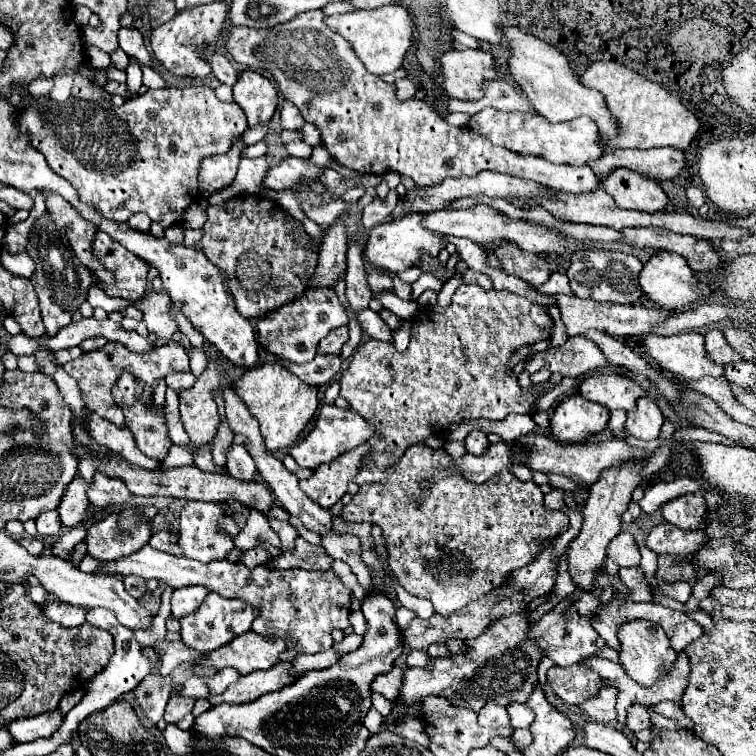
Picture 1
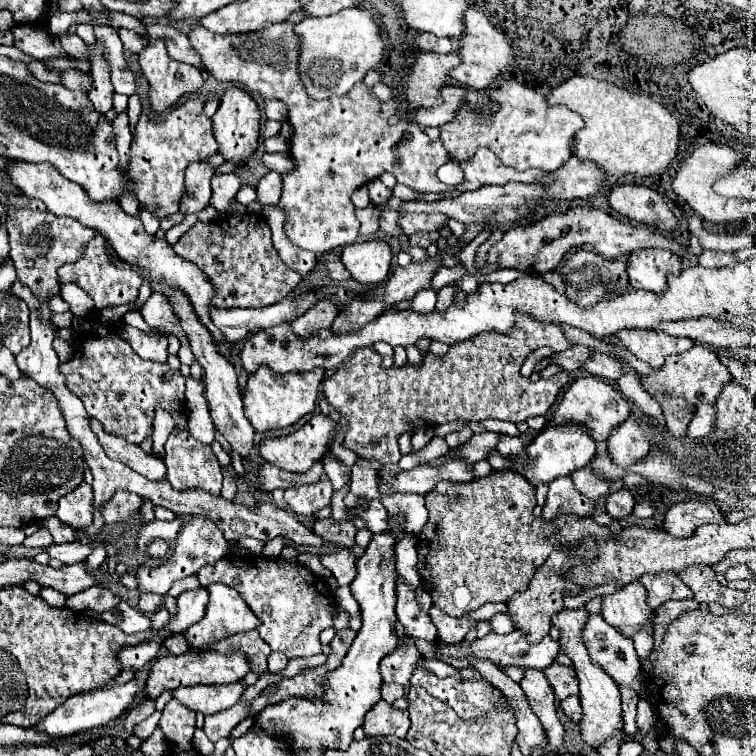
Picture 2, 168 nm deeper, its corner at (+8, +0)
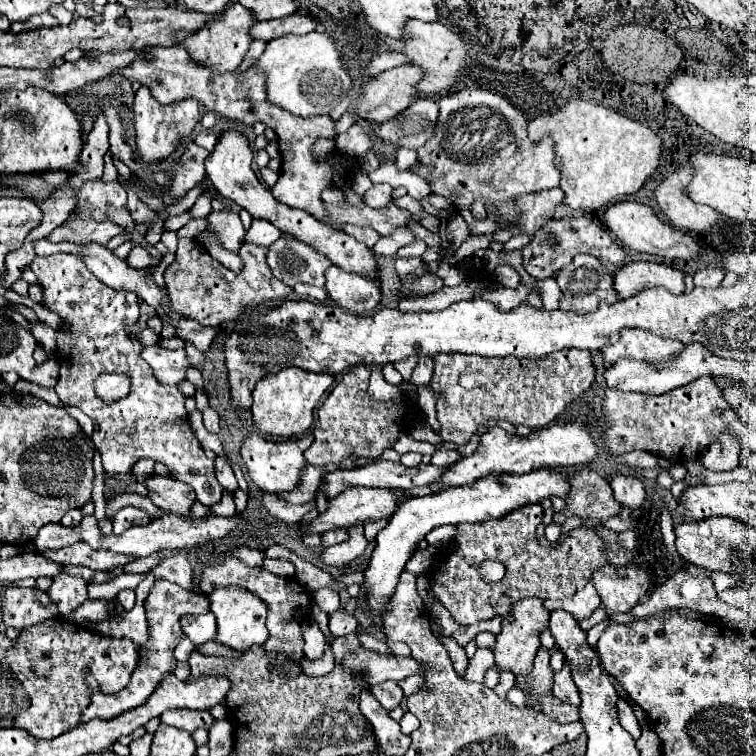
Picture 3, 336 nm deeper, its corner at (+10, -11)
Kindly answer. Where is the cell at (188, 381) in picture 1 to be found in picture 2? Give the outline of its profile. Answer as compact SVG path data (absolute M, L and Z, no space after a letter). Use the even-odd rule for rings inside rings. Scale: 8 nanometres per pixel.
M162 406L156 408L156 416L154 416L154 434L152 434L152 440L154 440L154 452L156 454L164 454L164 444L170 436L170 432L176 428L176 418L172 412L164 410Z

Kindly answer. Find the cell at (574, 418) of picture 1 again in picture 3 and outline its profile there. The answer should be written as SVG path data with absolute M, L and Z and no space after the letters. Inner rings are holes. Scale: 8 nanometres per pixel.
M538 469L526 475L492 473L486 479L478 479L478 483L470 487L456 487L450 491L440 491L434 495L414 497L402 501L402 505L396 507L394 515L390 517L388 525L378 533L376 537L376 549L372 553L370 565L364 571L366 573L366 587L368 591L368 609L374 613L382 613L382 607L386 607L386 599L394 593L394 587L398 583L400 573L404 571L404 565L418 549L420 541L436 527L442 525L458 525L458 523L482 523L490 519L500 519L506 513L520 509L530 503L540 503L546 497L566 497L566 479L550 469Z

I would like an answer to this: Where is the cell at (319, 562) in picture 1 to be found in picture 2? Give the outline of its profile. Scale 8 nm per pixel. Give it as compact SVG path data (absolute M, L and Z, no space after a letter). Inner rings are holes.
M338 548L336 552L330 552L330 554L320 554L320 562L324 568L328 568L334 574L340 586L350 584L356 576L356 566L354 566L356 558L346 548Z

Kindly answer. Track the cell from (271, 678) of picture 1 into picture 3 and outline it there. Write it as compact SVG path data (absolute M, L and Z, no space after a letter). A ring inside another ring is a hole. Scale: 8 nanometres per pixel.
M166 711L166 715L162 715L160 721L164 725L194 733L198 727L208 729L212 725L212 715L208 711Z

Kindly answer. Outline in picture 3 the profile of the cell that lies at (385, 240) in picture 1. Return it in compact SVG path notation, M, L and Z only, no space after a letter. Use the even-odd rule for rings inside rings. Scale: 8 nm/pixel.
M338 267L326 271L326 291L332 301L344 307L348 313L364 315L376 309L380 303L380 283L362 279L360 275L346 273Z

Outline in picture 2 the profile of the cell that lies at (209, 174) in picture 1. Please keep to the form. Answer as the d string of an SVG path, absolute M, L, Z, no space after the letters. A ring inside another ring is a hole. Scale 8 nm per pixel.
M206 160L192 162L186 168L186 190L180 200L180 212L200 212L210 204L210 180L214 176L214 170L216 168L210 166Z

